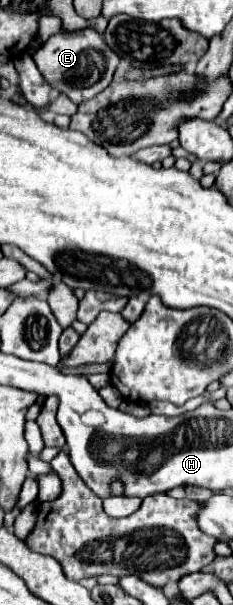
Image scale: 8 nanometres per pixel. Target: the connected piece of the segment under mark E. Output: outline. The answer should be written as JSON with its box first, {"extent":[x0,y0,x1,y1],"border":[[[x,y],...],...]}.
{"extent":[33,29,119,103],"border":[[[81,29],[73,33],[57,33],[47,39],[35,53],[33,61],[41,75],[59,91],[65,93],[73,103],[81,103],[85,99],[91,99],[93,95],[101,93],[113,79],[113,73],[119,65],[119,55],[111,51],[111,47],[105,43],[103,35],[95,29]]]}

